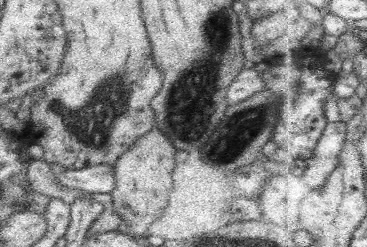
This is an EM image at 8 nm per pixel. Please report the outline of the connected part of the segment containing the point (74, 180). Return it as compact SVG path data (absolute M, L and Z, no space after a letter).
M111 165L87 166L79 170L67 169L62 174L56 174L59 184L86 193L110 193L115 188L114 168Z

